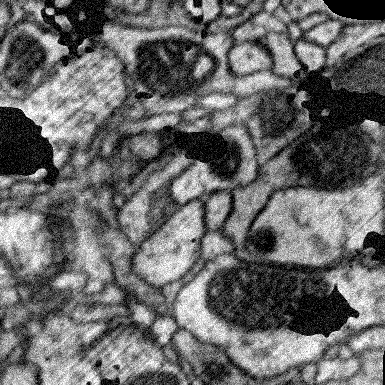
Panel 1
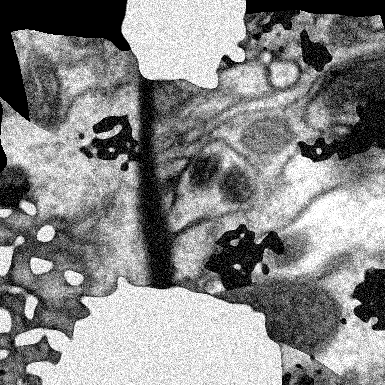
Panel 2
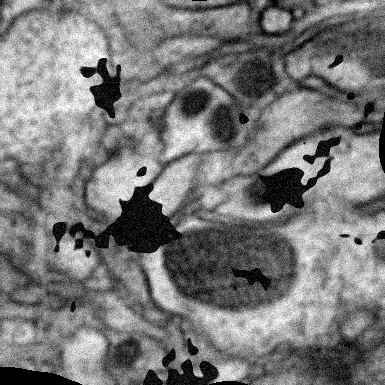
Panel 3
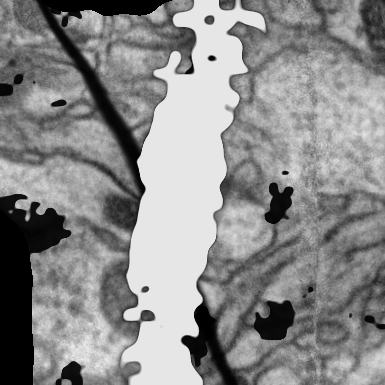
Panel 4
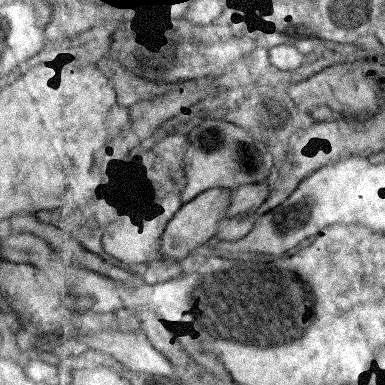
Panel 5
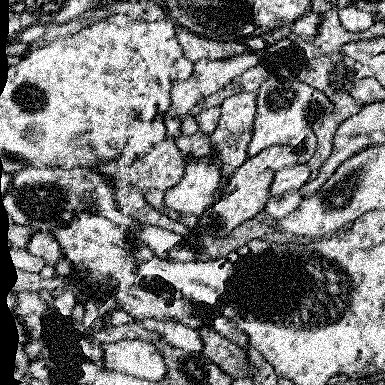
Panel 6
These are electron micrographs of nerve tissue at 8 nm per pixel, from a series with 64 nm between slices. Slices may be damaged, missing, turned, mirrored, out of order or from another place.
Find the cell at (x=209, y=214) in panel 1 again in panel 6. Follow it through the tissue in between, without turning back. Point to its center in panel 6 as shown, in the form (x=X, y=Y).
(x=291, y=179)

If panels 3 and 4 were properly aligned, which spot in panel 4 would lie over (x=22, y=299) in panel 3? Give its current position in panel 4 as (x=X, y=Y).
(x=336, y=336)

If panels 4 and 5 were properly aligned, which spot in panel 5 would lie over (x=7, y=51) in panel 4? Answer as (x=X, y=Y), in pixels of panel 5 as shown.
(x=383, y=48)

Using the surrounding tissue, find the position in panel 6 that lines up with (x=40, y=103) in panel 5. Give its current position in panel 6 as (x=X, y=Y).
(x=106, y=53)

